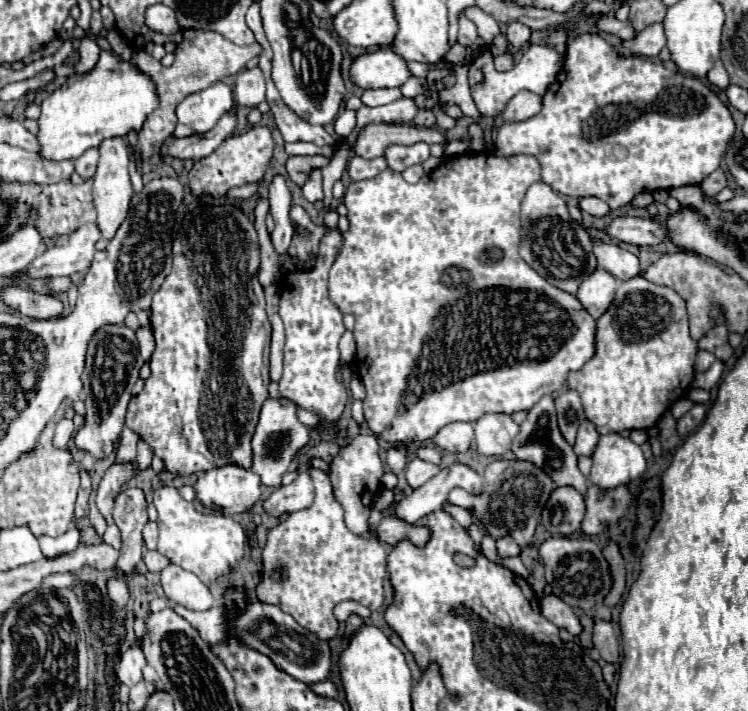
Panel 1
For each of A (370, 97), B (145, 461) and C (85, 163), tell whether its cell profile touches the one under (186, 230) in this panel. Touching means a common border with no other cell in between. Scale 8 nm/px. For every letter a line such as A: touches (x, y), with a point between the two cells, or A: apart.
A: apart
B: touches (148, 446)
C: apart

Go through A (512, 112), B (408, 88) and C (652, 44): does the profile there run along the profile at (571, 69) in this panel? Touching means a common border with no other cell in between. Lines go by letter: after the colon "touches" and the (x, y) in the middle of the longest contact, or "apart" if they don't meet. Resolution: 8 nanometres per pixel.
A: touches (526, 119)
B: apart
C: touches (632, 55)

